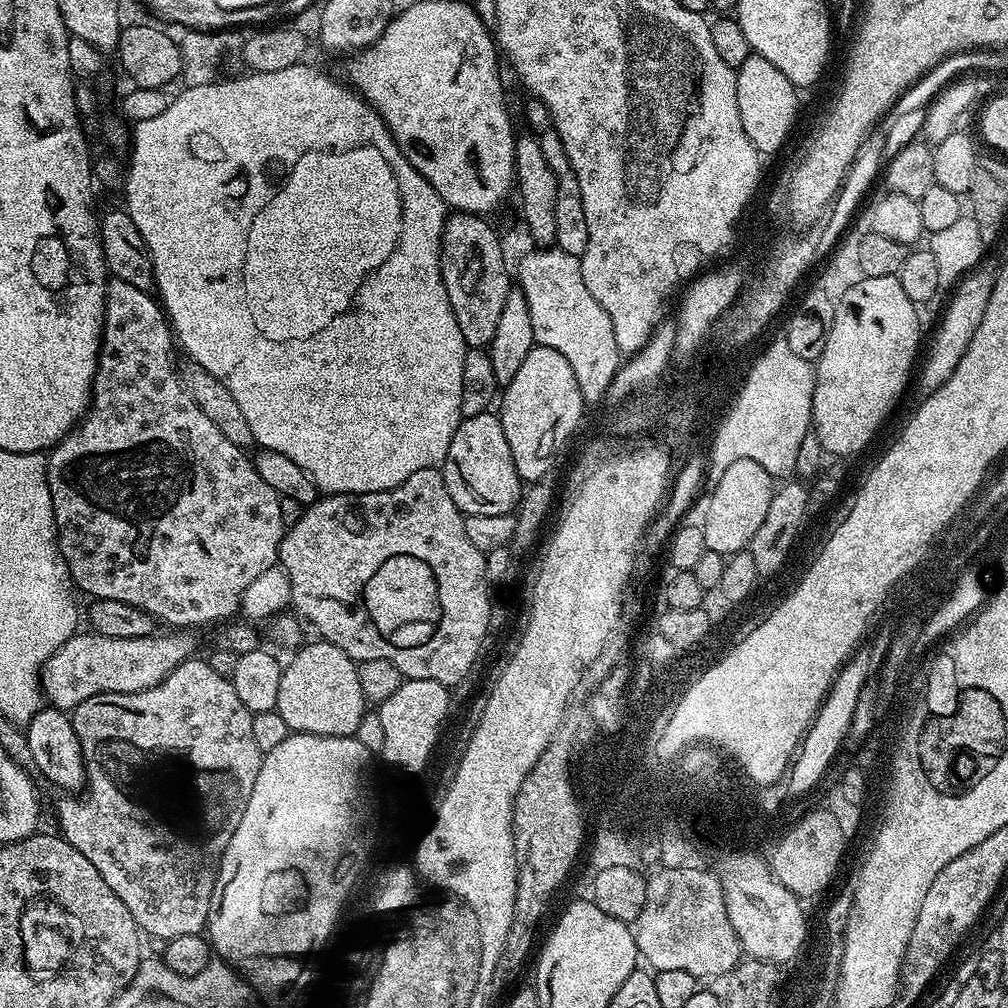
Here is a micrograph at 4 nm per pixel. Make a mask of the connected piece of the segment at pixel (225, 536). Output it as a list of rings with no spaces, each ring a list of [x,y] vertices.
[[[112,278],[112,279],[109,279],[109,282],[108,282],[108,289],[107,289],[107,290],[106,290],[106,298],[105,298],[105,299],[104,299],[104,332],[103,332],[103,333],[102,333],[102,335],[100,335],[100,357],[99,357],[99,358],[98,358],[98,366],[97,366],[97,367],[96,367],[96,377],[94,377],[94,379],[92,379],[92,398],[91,398],[91,401],[90,401],[90,403],[89,403],[89,405],[88,405],[88,410],[87,410],[87,412],[85,412],[85,413],[84,413],[84,418],[83,418],[83,420],[81,420],[81,421],[80,421],[80,423],[79,423],[79,424],[77,424],[77,425],[76,425],[76,427],[75,427],[75,428],[73,428],[73,429],[72,429],[72,431],[71,431],[71,432],[69,432],[69,433],[68,433],[68,435],[66,435],[66,436],[64,436],[64,437],[62,437],[62,439],[61,439],[61,440],[60,440],[60,441],[58,441],[58,442],[57,442],[57,444],[56,444],[56,446],[55,446],[55,448],[53,448],[53,449],[51,449],[51,451],[49,451],[49,452],[48,452],[48,453],[47,453],[47,456],[46,456],[46,463],[47,463],[47,465],[48,465],[48,485],[49,485],[49,486],[50,486],[50,498],[51,498],[51,499],[52,499],[52,505],[53,505],[53,506],[54,506],[54,518],[55,518],[55,519],[56,519],[56,542],[57,542],[57,544],[59,544],[59,546],[60,546],[60,553],[61,553],[61,554],[62,554],[62,558],[63,558],[63,559],[64,559],[64,561],[65,561],[65,562],[66,562],[66,566],[67,566],[67,567],[68,567],[68,573],[69,573],[69,574],[70,574],[70,575],[71,575],[71,576],[72,576],[72,583],[73,583],[73,585],[75,585],[75,587],[76,587],[76,588],[77,588],[77,589],[79,589],[79,591],[80,591],[80,588],[81,588],[81,590],[82,590],[82,591],[84,591],[84,592],[85,592],[85,594],[86,594],[86,595],[88,595],[88,598],[95,598],[95,599],[97,599],[97,600],[101,600],[101,599],[102,599],[102,598],[110,598],[110,599],[111,599],[111,600],[113,600],[113,601],[114,601],[114,602],[130,602],[130,606],[138,606],[138,610],[146,610],[146,611],[147,611],[147,612],[149,612],[149,613],[150,613],[150,614],[151,614],[151,616],[153,616],[153,617],[154,617],[154,618],[155,618],[155,619],[156,619],[156,620],[157,620],[157,621],[160,621],[160,622],[163,622],[163,620],[165,620],[165,622],[166,622],[166,623],[168,623],[168,624],[172,624],[172,625],[168,625],[168,626],[175,626],[175,627],[176,627],[176,628],[177,628],[177,629],[180,629],[180,630],[196,630],[196,627],[198,627],[198,626],[199,626],[199,624],[216,624],[216,623],[218,623],[218,622],[219,622],[219,620],[224,620],[224,621],[223,621],[223,622],[228,622],[228,621],[231,621],[231,620],[232,620],[232,619],[233,619],[233,617],[235,617],[235,616],[232,616],[232,615],[234,615],[234,614],[235,614],[235,615],[237,615],[237,613],[239,613],[239,612],[240,612],[240,596],[241,596],[241,594],[243,594],[243,593],[244,593],[244,591],[245,591],[245,590],[246,590],[246,586],[250,586],[250,582],[254,582],[254,578],[258,578],[258,574],[262,574],[262,570],[270,570],[270,569],[271,569],[271,568],[273,568],[273,566],[274,566],[274,565],[275,565],[275,564],[276,564],[276,563],[277,563],[277,560],[278,560],[278,557],[279,557],[279,554],[280,554],[280,543],[281,543],[281,542],[282,542],[282,538],[283,538],[283,537],[284,537],[284,534],[285,534],[285,531],[286,531],[286,525],[285,525],[285,520],[284,520],[284,518],[283,518],[283,514],[282,514],[282,506],[281,506],[281,499],[282,499],[282,498],[281,498],[281,497],[280,497],[280,495],[278,495],[278,493],[276,493],[276,491],[275,491],[275,490],[274,490],[274,489],[272,489],[272,487],[270,487],[270,486],[269,486],[269,484],[268,484],[268,483],[267,483],[267,482],[265,482],[265,481],[264,481],[264,479],[263,479],[263,478],[262,478],[262,474],[258,474],[258,470],[257,470],[257,469],[256,469],[256,465],[255,465],[255,463],[253,463],[253,461],[252,461],[252,460],[251,460],[251,459],[250,459],[250,456],[248,456],[248,455],[249,455],[249,453],[248,453],[248,452],[247,452],[247,451],[245,451],[245,449],[242,449],[242,448],[239,448],[239,447],[238,447],[238,446],[234,446],[234,442],[230,442],[230,438],[225,438],[225,436],[223,436],[223,434],[222,434],[222,430],[218,430],[218,426],[214,426],[214,422],[210,422],[210,418],[206,418],[206,414],[202,414],[202,410],[198,410],[198,406],[197,406],[197,405],[196,405],[196,404],[195,404],[195,403],[194,403],[194,402],[193,402],[193,401],[192,401],[192,399],[191,399],[191,398],[190,398],[190,397],[188,397],[188,392],[187,392],[187,391],[186,391],[186,390],[185,390],[185,388],[184,388],[184,383],[182,383],[182,381],[180,381],[180,374],[179,374],[179,371],[178,371],[178,364],[177,364],[177,361],[175,361],[175,362],[174,362],[174,361],[172,361],[172,344],[173,344],[173,348],[174,348],[174,333],[173,333],[173,330],[172,330],[172,325],[171,325],[171,323],[170,323],[170,321],[169,321],[169,319],[168,319],[168,317],[167,317],[167,315],[166,315],[166,313],[165,313],[165,311],[164,311],[164,309],[163,309],[163,307],[162,307],[162,305],[161,305],[161,303],[160,303],[160,301],[159,301],[159,299],[157,299],[157,297],[156,297],[156,296],[155,296],[155,295],[153,295],[153,293],[152,293],[152,292],[151,292],[151,291],[144,291],[144,290],[142,290],[142,289],[139,289],[139,288],[137,288],[137,286],[130,286],[130,284],[129,284],[129,283],[128,283],[128,282],[124,282],[124,281],[122,281],[122,280],[117,280],[117,279],[115,279],[115,278]]]

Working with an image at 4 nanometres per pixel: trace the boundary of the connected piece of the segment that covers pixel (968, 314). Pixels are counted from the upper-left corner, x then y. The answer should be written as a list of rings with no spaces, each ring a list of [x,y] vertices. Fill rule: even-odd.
[[[981,259],[980,263],[969,270],[965,276],[960,277],[955,287],[951,289],[952,301],[949,302],[948,309],[945,310],[944,317],[941,318],[940,325],[936,328],[936,337],[933,338],[932,345],[928,348],[928,357],[925,358],[924,365],[922,365],[922,360],[918,368],[921,393],[927,394],[942,387],[946,378],[954,374],[958,362],[962,362],[962,354],[966,354],[966,346],[970,346],[970,338],[974,338],[974,330],[978,330],[978,322],[982,322],[982,314],[986,314],[986,302],[990,302],[990,294],[994,294],[993,284],[1000,273],[1000,264],[988,259]]]

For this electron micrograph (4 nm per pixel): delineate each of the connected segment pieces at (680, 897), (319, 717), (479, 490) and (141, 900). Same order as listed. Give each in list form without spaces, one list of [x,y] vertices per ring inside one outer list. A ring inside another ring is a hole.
[[[703,867],[690,869],[670,868],[660,870],[657,876],[648,876],[648,897],[644,909],[638,914],[634,922],[636,951],[642,957],[649,969],[661,972],[662,970],[686,970],[686,974],[694,974],[698,978],[704,976],[727,977],[728,973],[740,963],[742,949],[740,940],[728,921],[724,895],[720,889],[719,879]]]
[[[313,639],[313,644],[305,643],[291,654],[292,661],[283,665],[282,682],[278,685],[276,712],[282,714],[289,733],[305,732],[315,736],[355,736],[358,724],[362,722],[366,711],[366,699],[358,678],[357,661],[354,661],[338,646],[328,640]]]
[[[495,411],[463,417],[450,438],[450,450],[442,465],[446,490],[465,516],[470,514],[509,514],[519,505],[522,481],[506,443],[506,433]]]
[[[189,658],[184,660],[158,686],[150,686],[150,690],[138,690],[130,694],[114,694],[103,692],[94,694],[94,698],[86,698],[77,708],[71,709],[70,715],[74,734],[78,734],[78,742],[84,755],[84,775],[86,787],[82,794],[65,795],[65,800],[56,804],[56,820],[60,823],[59,835],[63,836],[78,854],[83,854],[98,874],[102,874],[106,886],[126,902],[126,910],[136,919],[136,927],[141,933],[157,936],[160,942],[179,938],[182,934],[201,934],[207,929],[208,915],[214,906],[216,880],[220,877],[220,863],[226,854],[226,846],[230,846],[230,838],[234,838],[234,830],[242,822],[242,814],[246,810],[246,802],[250,802],[250,790],[254,790],[254,782],[258,782],[258,770],[262,753],[254,743],[254,733],[250,727],[252,713],[242,706],[231,679],[216,673],[207,659]]]

